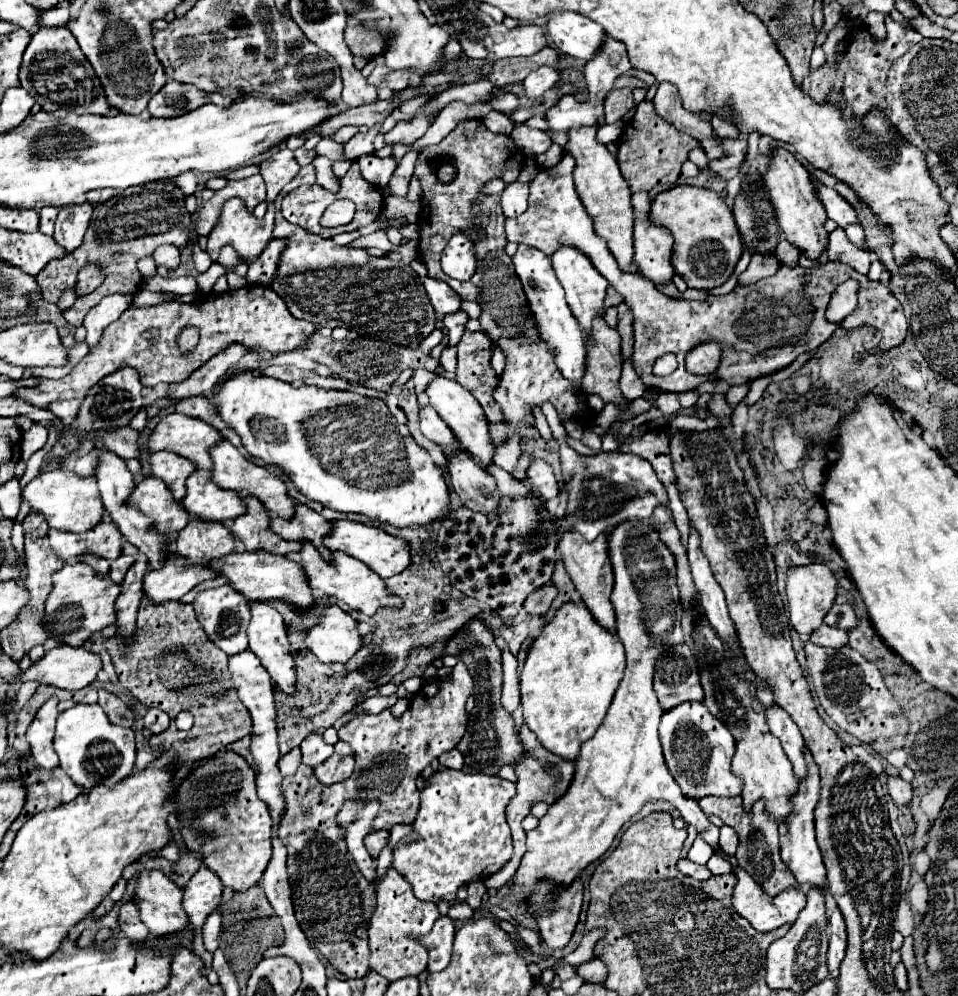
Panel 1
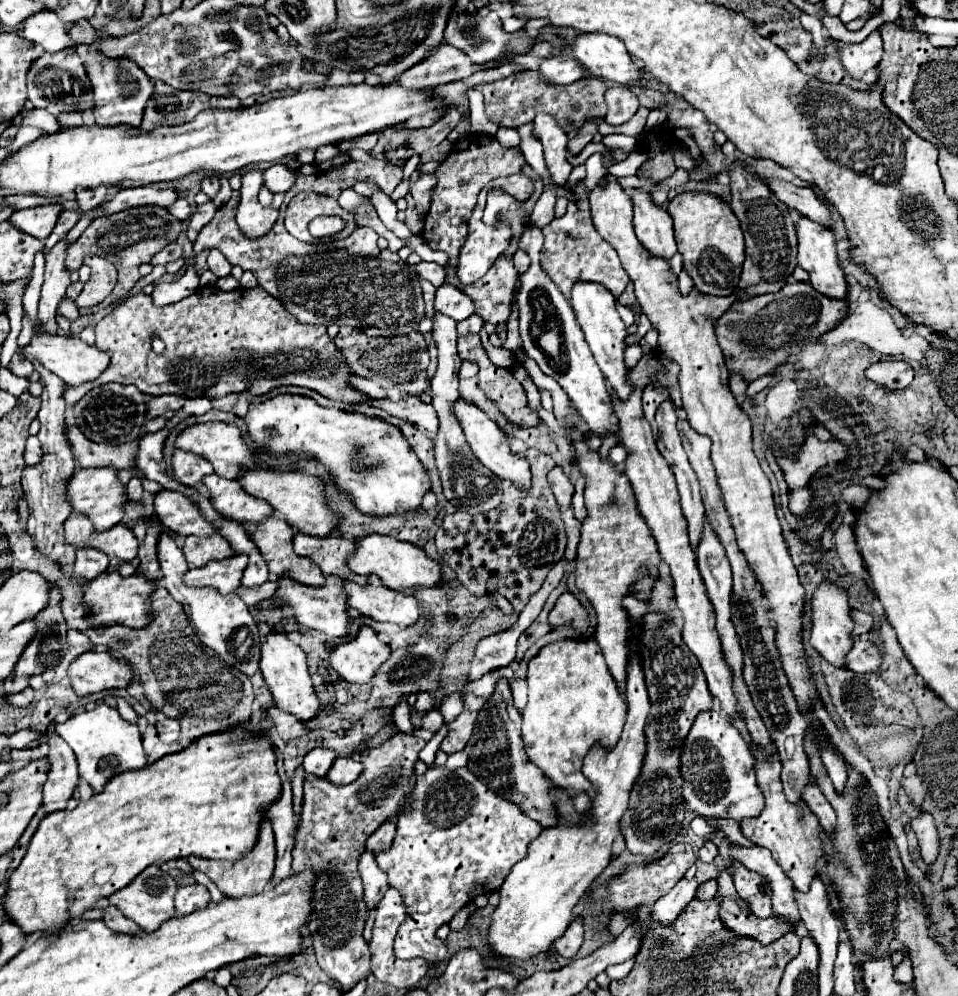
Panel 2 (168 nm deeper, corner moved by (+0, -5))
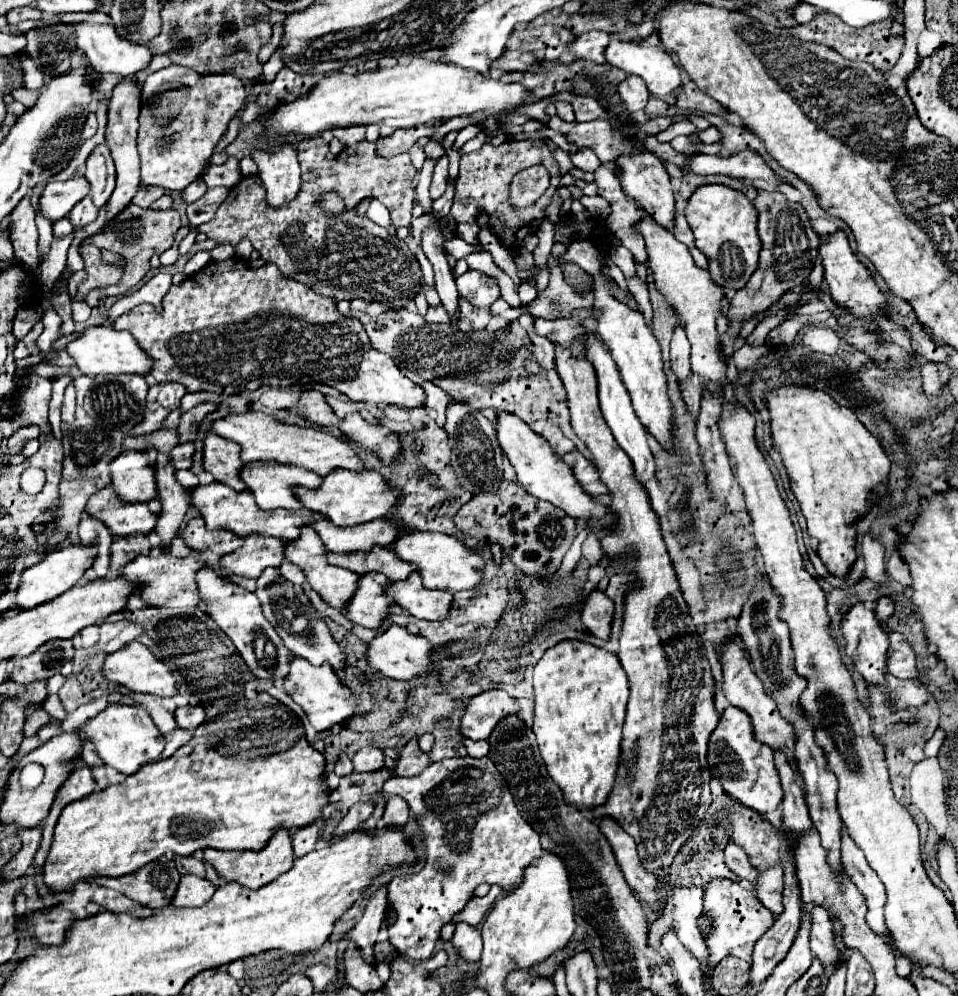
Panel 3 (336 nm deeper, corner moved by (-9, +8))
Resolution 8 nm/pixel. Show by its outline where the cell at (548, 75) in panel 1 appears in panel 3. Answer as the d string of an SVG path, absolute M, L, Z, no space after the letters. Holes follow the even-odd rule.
M587 32L579 36L579 40L575 40L575 44L569 46L569 50L577 52L579 58L605 64L605 48L609 40L611 40L609 32Z

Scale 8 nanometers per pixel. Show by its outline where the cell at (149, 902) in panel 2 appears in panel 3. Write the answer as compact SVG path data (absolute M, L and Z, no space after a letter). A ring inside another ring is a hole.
M165 854L163 858L149 862L137 872L131 872L119 878L95 876L95 882L99 886L119 890L121 894L127 894L127 898L135 898L143 906L151 906L151 910L161 910L171 904L171 898L175 896L175 886L179 886L179 880L181 876L175 868L171 854Z

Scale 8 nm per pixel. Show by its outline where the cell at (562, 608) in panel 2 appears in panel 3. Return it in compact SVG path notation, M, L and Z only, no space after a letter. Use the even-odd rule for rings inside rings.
M595 590L589 594L583 614L581 614L581 622L585 624L585 628L601 638L601 640L609 640L611 634L611 622L613 622L613 600L609 596L605 596L603 592Z

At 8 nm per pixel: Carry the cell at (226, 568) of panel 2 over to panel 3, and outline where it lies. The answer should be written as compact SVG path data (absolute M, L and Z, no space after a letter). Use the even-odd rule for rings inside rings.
M251 534L243 546L221 558L219 568L227 576L259 578L265 568L279 568L285 558L285 540Z

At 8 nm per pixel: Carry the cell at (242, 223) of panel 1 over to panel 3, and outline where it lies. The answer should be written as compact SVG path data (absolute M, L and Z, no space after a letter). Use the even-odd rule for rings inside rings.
M287 144L275 150L253 150L251 156L257 162L259 176L267 188L267 202L271 206L291 202L301 186L297 148Z

